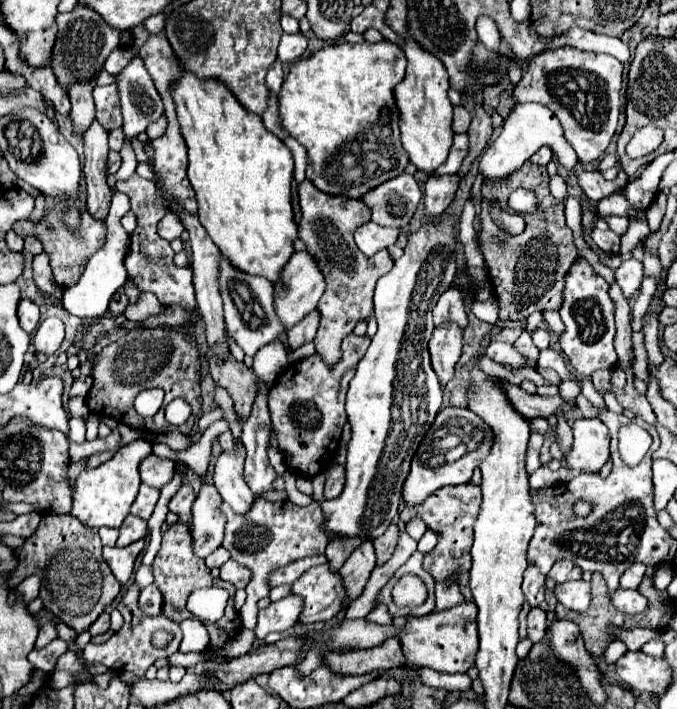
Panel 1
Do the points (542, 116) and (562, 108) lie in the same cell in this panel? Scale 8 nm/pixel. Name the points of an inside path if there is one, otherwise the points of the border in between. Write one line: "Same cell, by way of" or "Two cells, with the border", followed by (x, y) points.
Two cells, with the border (515, 104), (538, 102), (543, 104), (543, 106), (547, 106), (559, 119), (565, 138), (573, 147), (573, 150), (575, 150), (578, 161)

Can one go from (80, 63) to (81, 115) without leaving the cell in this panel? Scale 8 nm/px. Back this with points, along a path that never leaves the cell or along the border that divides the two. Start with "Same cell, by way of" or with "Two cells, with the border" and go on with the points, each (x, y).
Two cells, with the border (68, 89), (74, 84), (74, 81), (89, 81), (92, 77), (95, 77), (96, 73), (98, 73)

